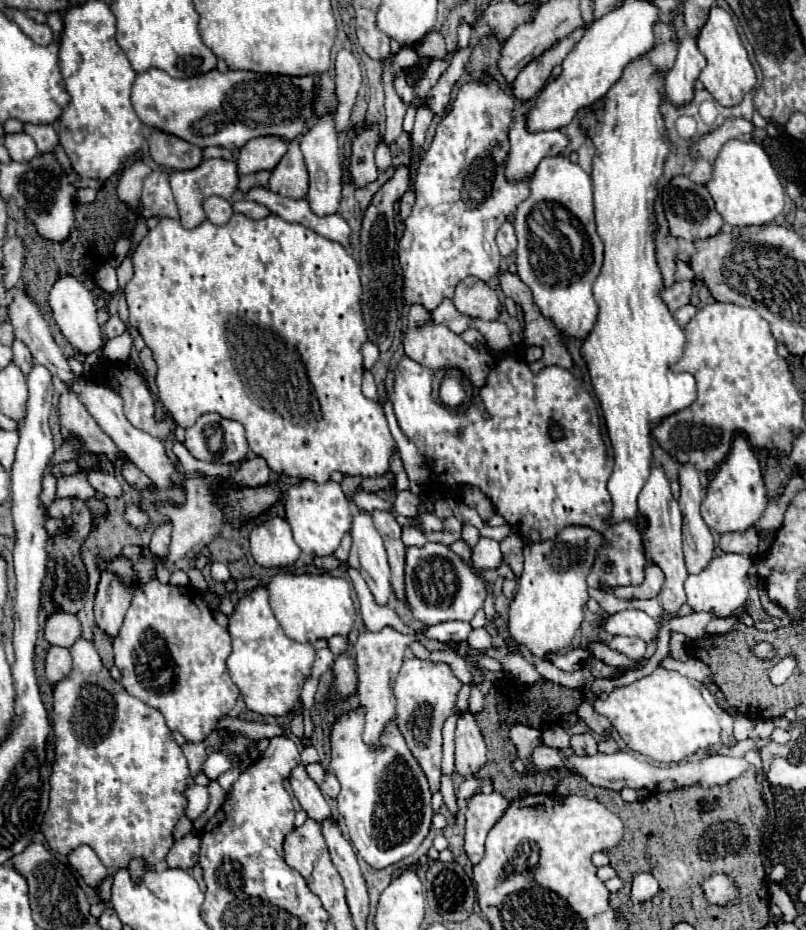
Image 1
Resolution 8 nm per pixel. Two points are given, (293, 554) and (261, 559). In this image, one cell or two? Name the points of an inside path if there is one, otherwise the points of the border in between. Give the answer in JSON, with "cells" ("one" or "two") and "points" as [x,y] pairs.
{"cells":"one","points":[[277,553]]}

